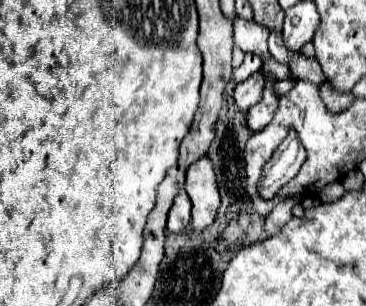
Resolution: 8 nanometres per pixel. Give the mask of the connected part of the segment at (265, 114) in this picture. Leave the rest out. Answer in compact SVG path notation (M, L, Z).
M264 74L266 78L266 86L264 86L264 94L262 94L262 100L258 104L254 104L248 114L246 114L246 120L248 120L248 126L252 132L258 132L262 130L274 116L276 108L278 108L278 102L280 102L280 96L274 92L274 84L278 80L274 80L272 76Z

